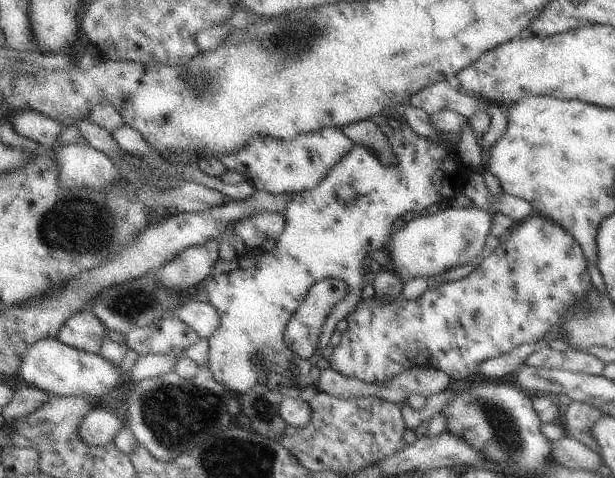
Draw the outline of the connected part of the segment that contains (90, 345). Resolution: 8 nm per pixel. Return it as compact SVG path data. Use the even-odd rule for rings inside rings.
M80 310L66 320L55 339L71 348L99 354L107 332L92 312Z

